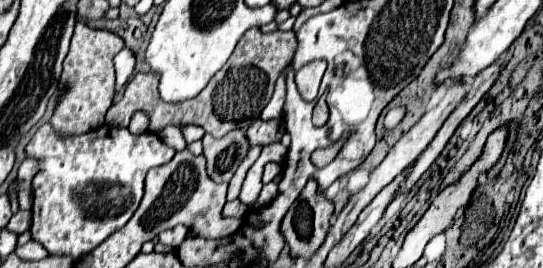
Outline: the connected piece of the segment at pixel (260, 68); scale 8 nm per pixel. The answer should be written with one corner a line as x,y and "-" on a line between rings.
250,28
238,42
236,50
228,58
228,62
212,76
208,86
192,100
180,102
180,104
164,104
158,96
158,74
134,74
130,82
126,84
126,92
120,102
114,102
106,114
106,124
116,128
126,128
132,114
142,110
150,116
150,130
160,132
164,126
186,126
186,124
198,124
214,138
220,138
228,134
234,128
248,128
256,118
260,118
260,112
264,110
264,104
272,98
274,84
278,74
292,62
296,52
296,36
286,32
272,32
264,34
260,28

